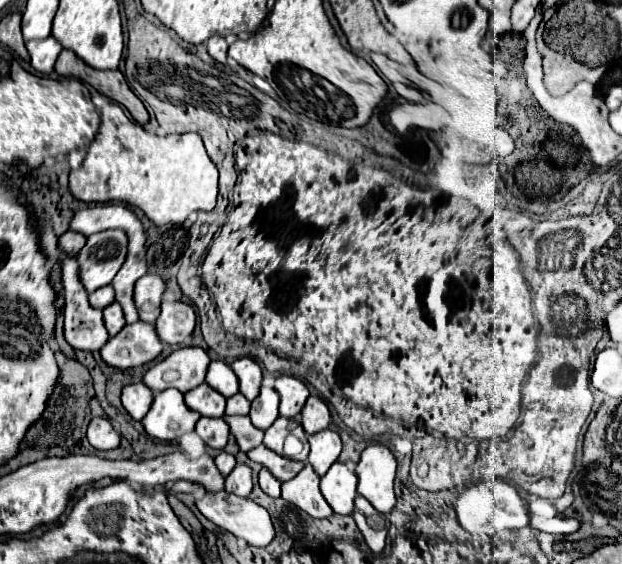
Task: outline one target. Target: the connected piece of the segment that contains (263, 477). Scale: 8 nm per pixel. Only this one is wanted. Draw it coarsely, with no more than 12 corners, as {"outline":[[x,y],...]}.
{"outline":[[262,469],[260,487],[270,497],[280,497],[280,481]]}

